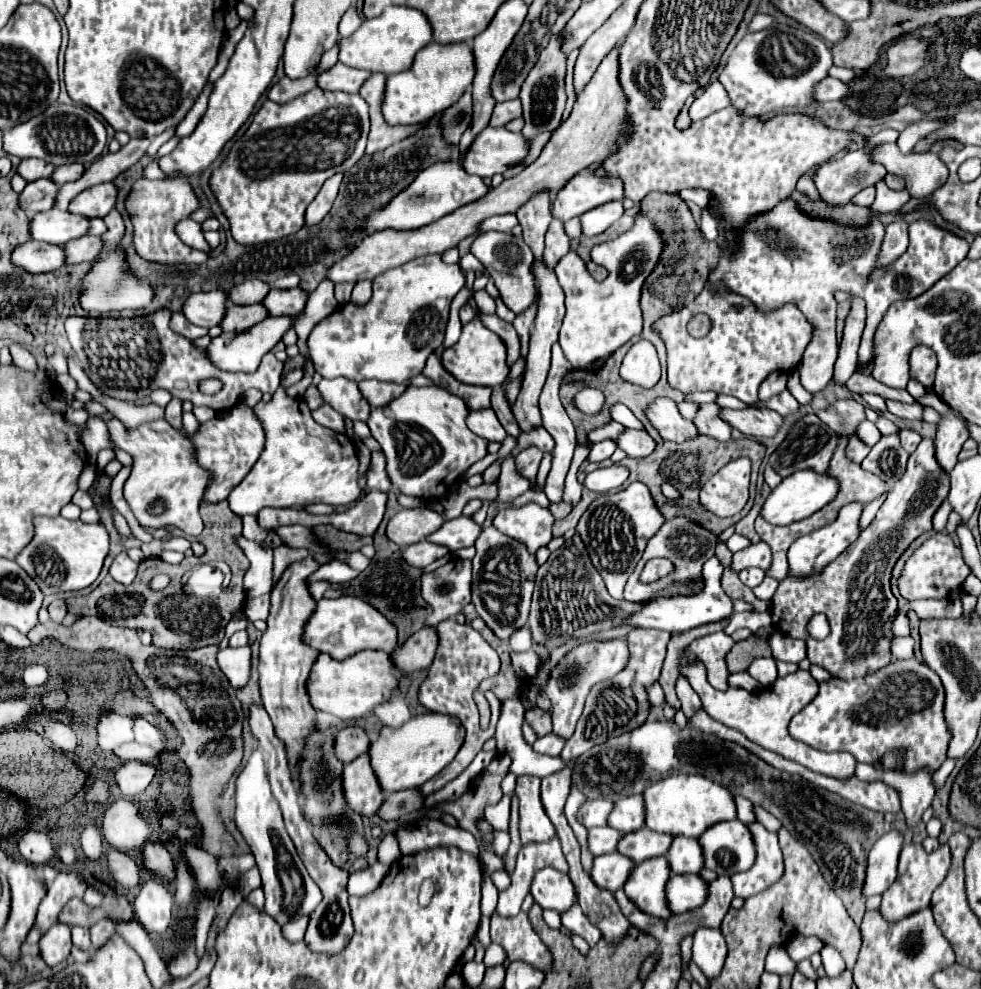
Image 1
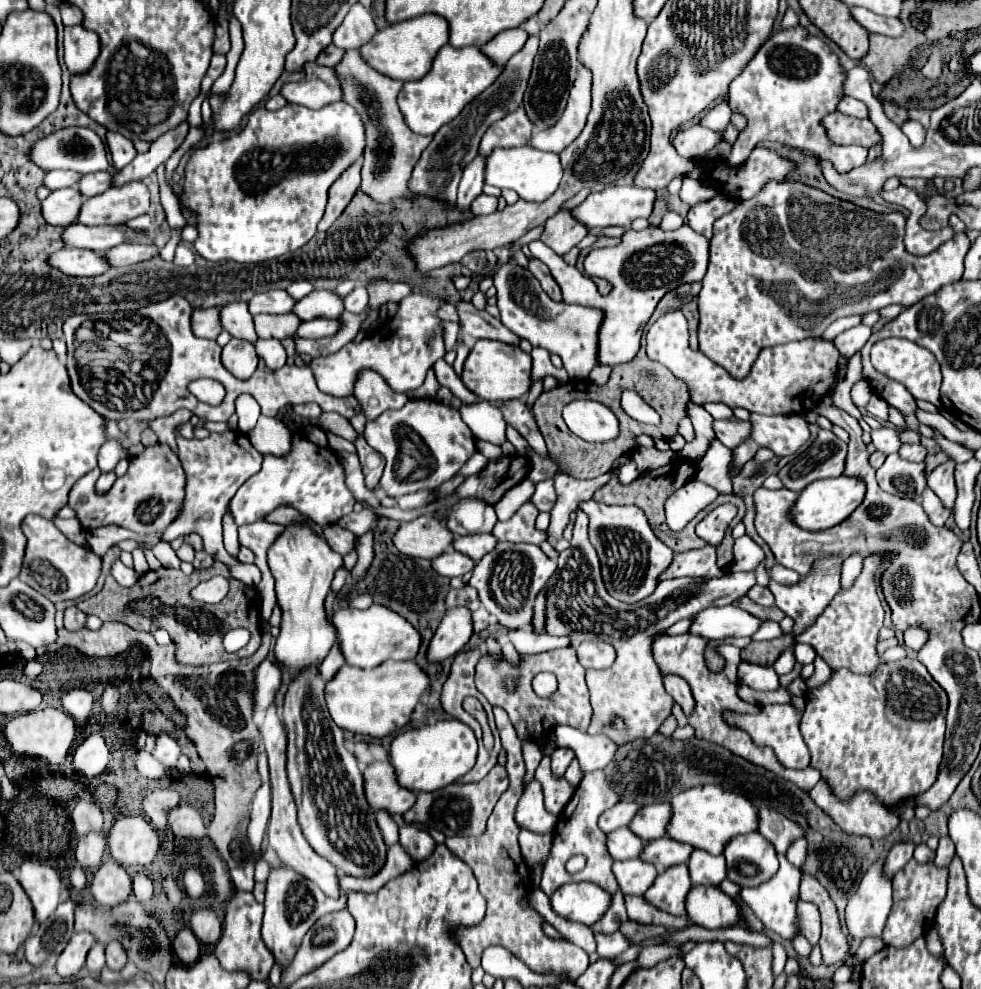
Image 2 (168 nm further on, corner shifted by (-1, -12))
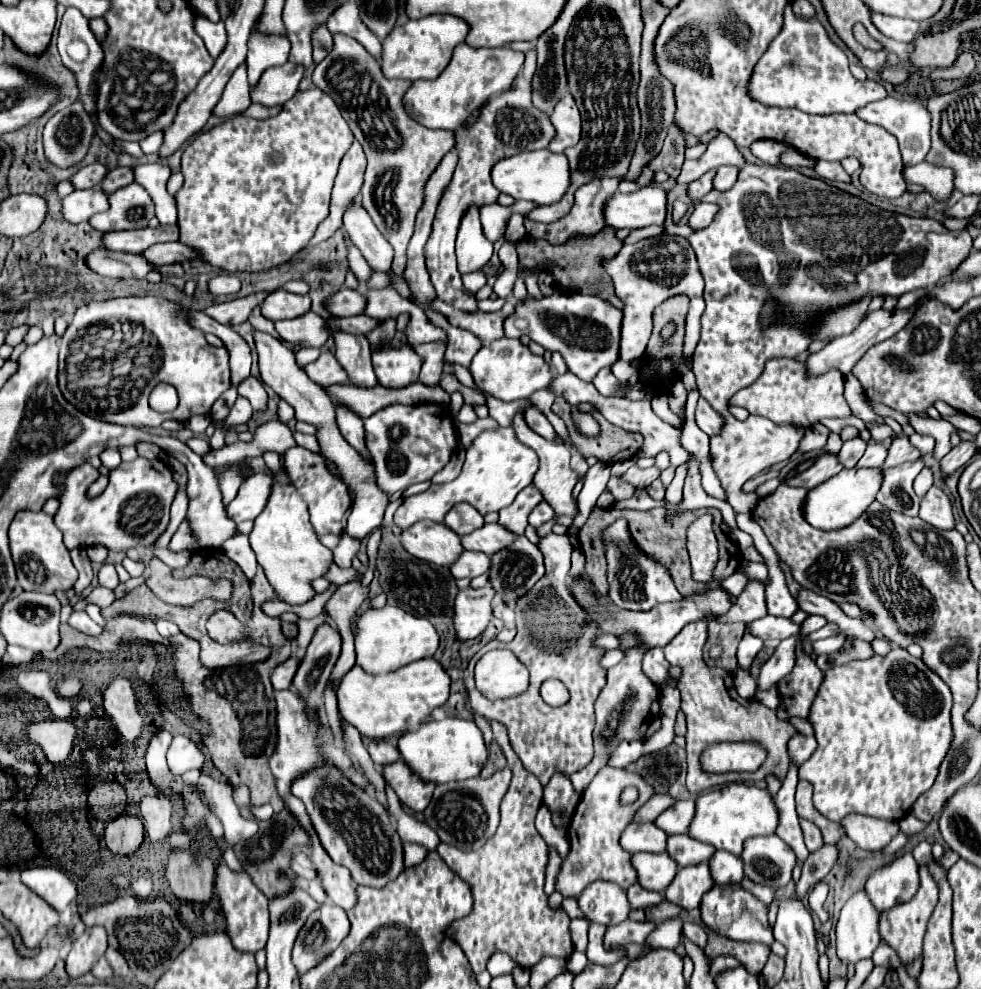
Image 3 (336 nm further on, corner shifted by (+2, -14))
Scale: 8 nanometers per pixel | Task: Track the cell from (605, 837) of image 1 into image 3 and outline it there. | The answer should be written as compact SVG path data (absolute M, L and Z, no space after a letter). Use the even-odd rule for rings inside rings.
M653 822L649 824L629 824L621 834L621 848L629 854L635 852L663 852L667 834L661 832Z

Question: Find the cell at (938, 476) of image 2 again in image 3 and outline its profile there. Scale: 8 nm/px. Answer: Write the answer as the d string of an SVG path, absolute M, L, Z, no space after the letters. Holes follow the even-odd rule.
M931 486L929 492L925 494L925 498L921 500L921 510L919 510L919 516L933 524L935 528L941 528L941 530L951 530L955 526L955 518L953 518L953 508L951 508L951 500L949 496L937 488L937 486Z

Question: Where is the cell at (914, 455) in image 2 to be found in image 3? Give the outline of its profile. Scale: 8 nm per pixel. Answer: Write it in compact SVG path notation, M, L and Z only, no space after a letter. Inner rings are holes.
M901 434L901 436L893 438L893 442L889 446L889 456L887 456L883 468L899 466L903 462L913 462L913 460L919 460L919 458L921 458L921 452L909 444L909 438L905 434Z

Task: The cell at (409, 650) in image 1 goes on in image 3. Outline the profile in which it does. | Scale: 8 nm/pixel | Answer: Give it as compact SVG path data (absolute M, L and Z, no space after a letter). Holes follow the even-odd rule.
M467 588L461 590L455 598L453 606L453 628L455 628L455 638L461 640L471 640L477 638L489 624L491 618L491 598L493 598L493 588Z

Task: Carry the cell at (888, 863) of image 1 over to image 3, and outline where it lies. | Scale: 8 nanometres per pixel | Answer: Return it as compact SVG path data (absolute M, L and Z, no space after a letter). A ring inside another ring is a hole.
M859 890L841 908L837 920L837 956L847 964L855 964L861 958L871 958L879 942L879 912L869 902L865 890Z

